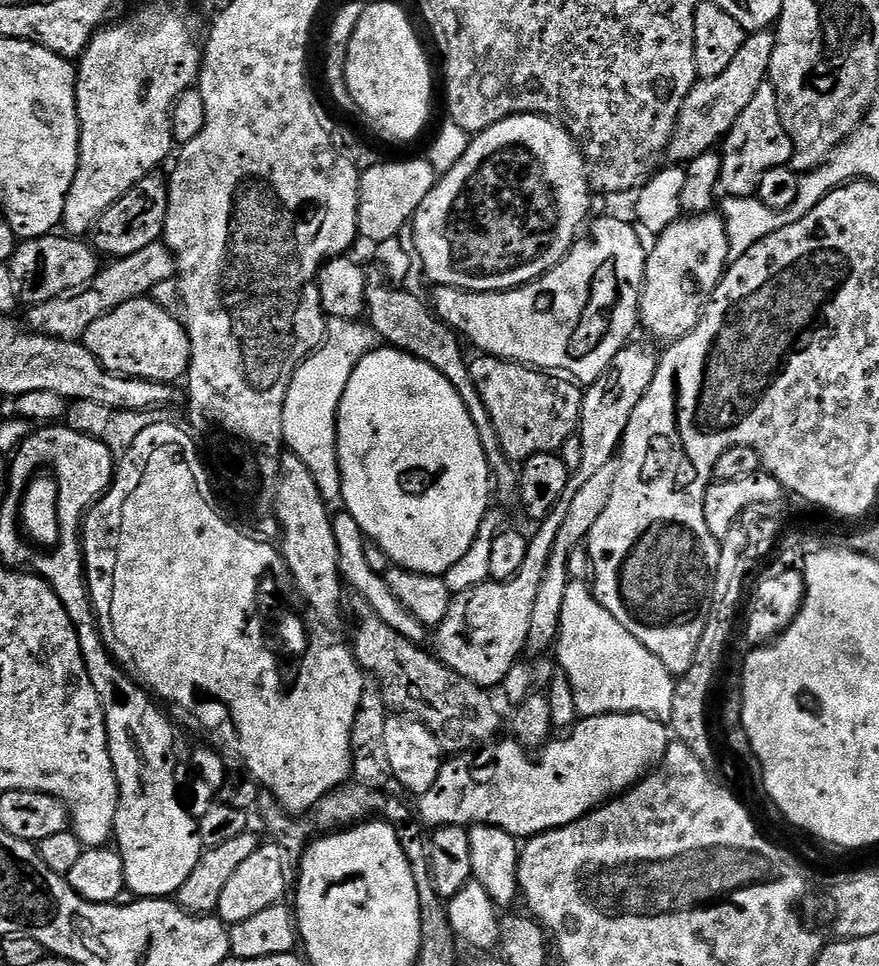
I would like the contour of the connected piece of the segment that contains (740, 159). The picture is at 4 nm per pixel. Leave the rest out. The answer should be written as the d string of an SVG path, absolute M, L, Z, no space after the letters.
M765 82L758 86L754 98L750 98L746 110L738 114L738 122L734 122L734 126L722 141L720 188L728 191L729 197L755 197L760 191L762 178L766 178L770 170L791 165L791 162L792 139L782 120L778 94L771 82Z

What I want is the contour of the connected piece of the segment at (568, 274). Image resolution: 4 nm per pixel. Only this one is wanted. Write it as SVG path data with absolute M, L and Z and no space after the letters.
M616 216L594 220L592 229L591 224L587 229L588 236L587 232L581 235L560 262L540 279L506 292L467 292L464 288L440 286L430 296L431 307L469 345L480 348L476 350L481 353L541 370L555 370L584 386L594 383L611 368L614 358L633 339L632 331L638 328L640 291L648 261L646 244L640 241L638 228L636 233L634 225Z

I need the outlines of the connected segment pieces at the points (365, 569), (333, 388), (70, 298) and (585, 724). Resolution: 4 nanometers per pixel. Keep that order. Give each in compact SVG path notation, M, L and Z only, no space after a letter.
M340 510L340 513L332 516L332 529L340 555L340 570L347 587L351 591L353 588L368 603L365 604L367 611L373 612L379 620L386 622L386 626L390 626L390 630L402 634L402 638L412 641L417 646L423 645L425 643L424 635L426 635L424 624L418 622L418 618L414 618L414 614L410 614L410 610L406 610L406 606L402 606L402 602L398 602L398 598L394 598L390 586L384 580L384 573L376 572L374 566L370 566L364 545L366 537L358 526L358 522L354 522L354 518L347 510Z
M329 319L323 342L294 374L284 403L282 434L287 451L298 457L306 470L310 470L318 490L328 502L341 499L342 474L336 445L336 415L346 382L350 382L350 374L354 374L366 351L363 327L363 323L355 320Z
M157 242L138 254L130 254L113 259L112 264L106 263L99 269L97 275L74 290L66 290L66 294L58 294L58 298L50 298L50 302L42 302L29 307L27 327L43 336L58 338L59 340L79 341L106 314L110 314L118 306L131 300L147 297L158 286L158 282L166 282L177 275L176 255L168 245Z
M608 712L604 716L586 716L573 724L567 735L565 740L552 738L539 749L540 764L532 757L535 755L530 754L529 749L515 738L500 738L445 759L440 767L438 782L430 786L425 796L419 797L419 819L431 826L489 824L517 838L540 836L555 828L565 828L587 812L607 804L617 794L627 792L633 784L639 784L645 773L664 759L670 743L669 725L643 712Z

